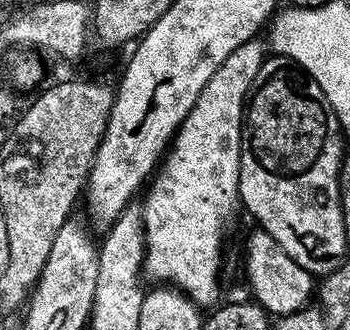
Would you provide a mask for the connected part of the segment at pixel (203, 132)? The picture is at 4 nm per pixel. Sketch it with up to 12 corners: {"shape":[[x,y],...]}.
{"shape":[[268,56],[204,83],[141,202],[145,276],[219,304],[242,123]]}

